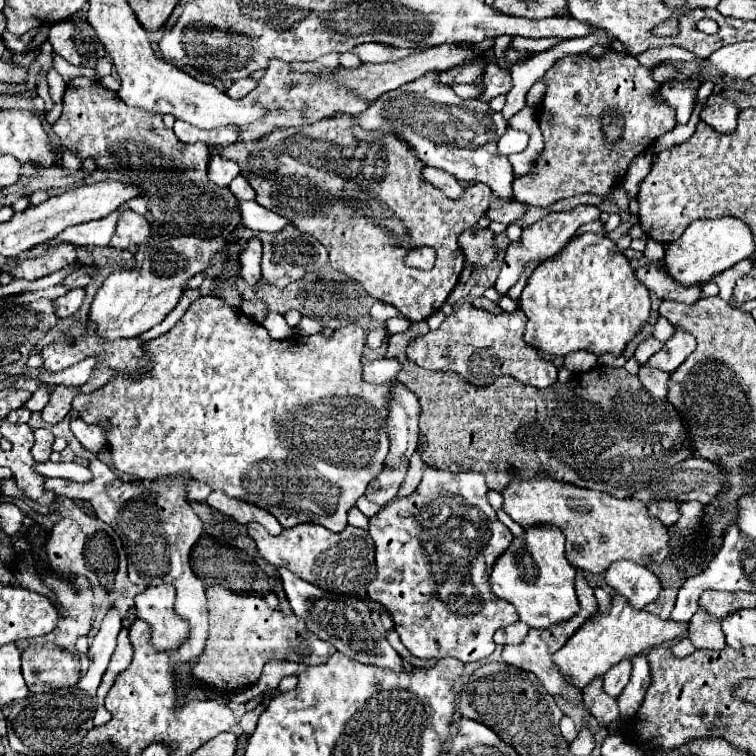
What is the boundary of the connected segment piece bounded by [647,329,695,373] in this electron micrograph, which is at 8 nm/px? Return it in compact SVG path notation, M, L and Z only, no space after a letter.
M675 329L675 335L663 345L663 349L659 353L655 353L647 365L651 369L661 369L665 373L673 373L685 359L687 355L695 349L695 339L691 339L691 335Z

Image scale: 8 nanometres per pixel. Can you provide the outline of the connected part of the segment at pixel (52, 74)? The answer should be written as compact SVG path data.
M51 68L48 71L47 83L50 97L56 104L62 103L63 95L66 89L66 83L54 68Z

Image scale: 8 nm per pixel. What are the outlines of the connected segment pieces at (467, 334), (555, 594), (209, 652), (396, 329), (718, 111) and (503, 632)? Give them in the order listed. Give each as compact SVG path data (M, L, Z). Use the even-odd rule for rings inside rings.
M465 303L457 307L439 329L413 339L407 347L407 359L423 369L453 371L475 387L487 387L497 377L509 375L525 385L543 389L557 381L557 367L541 359L535 349L523 345L525 321L521 311L491 315Z
M551 525L525 529L523 537L515 537L507 553L499 557L491 573L491 589L497 597L515 605L521 621L531 629L547 629L563 623L579 613L575 595L575 567L565 557L565 537Z
M219 585L207 587L209 609L209 637L203 655L193 667L193 677L205 681L219 691L235 691L259 679L263 665L269 661L293 661L303 665L325 663L335 647L315 637L297 615L283 615L271 609L263 597L243 595L223 589Z
M400 315L387 320L385 324L387 325L388 331L391 334L395 334L406 331L411 325L411 322L404 316Z
M715 93L709 97L707 107L701 111L701 121L723 135L723 133L733 133L733 129L737 127L737 115L739 109L735 107L735 103Z
M517 621L515 625L509 625L507 629L499 629L497 631L495 633L495 643L497 645L519 645L519 643L523 643L527 631L529 631L527 625Z

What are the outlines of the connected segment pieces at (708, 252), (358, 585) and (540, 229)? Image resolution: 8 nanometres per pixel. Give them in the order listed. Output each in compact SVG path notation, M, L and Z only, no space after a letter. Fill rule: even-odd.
M721 217L721 219L701 219L691 223L685 233L667 245L665 257L661 259L663 269L681 285L693 287L711 281L715 275L723 273L725 269L733 267L741 259L747 259L749 253L755 251L755 243L747 225L741 225L735 217Z
M249 523L247 533L255 539L259 553L275 567L285 567L303 581L323 587L331 593L365 595L367 585L375 579L375 545L367 531L347 525L345 531L333 533L315 523L299 523L283 529L279 535L269 535L259 523Z
M579 205L575 209L569 209L569 211L561 211L561 213L549 213L545 215L543 219L539 219L535 225L523 229L523 239L521 243L513 243L507 247L507 255L505 255L505 263L503 263L503 269L499 273L499 279L497 279L497 285L495 285L495 291L499 295L505 295L511 285L519 279L521 271L523 271L523 265L531 263L531 261L545 261L545 259L551 259L553 255L561 253L561 249L567 245L567 241L575 235L575 231L585 225L585 223L591 223L591 221L597 221L601 215L601 211L597 207L591 207L591 205Z

